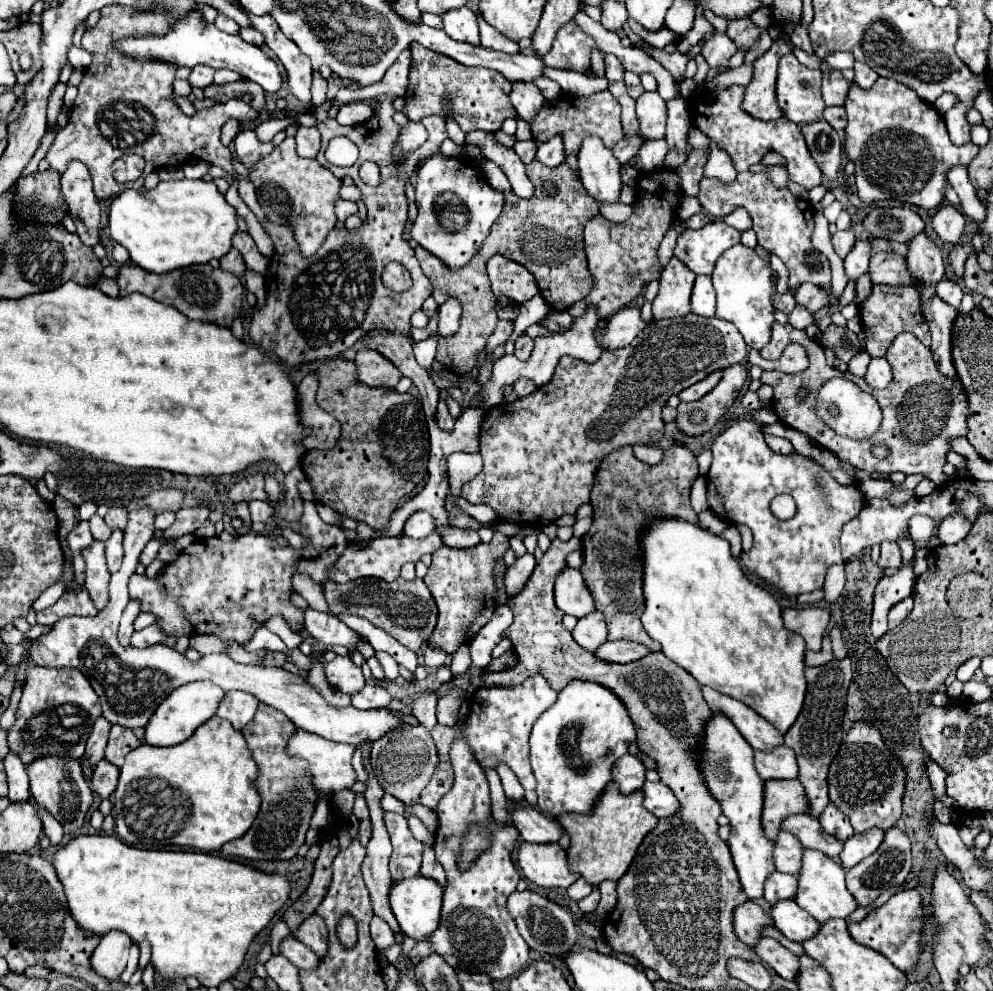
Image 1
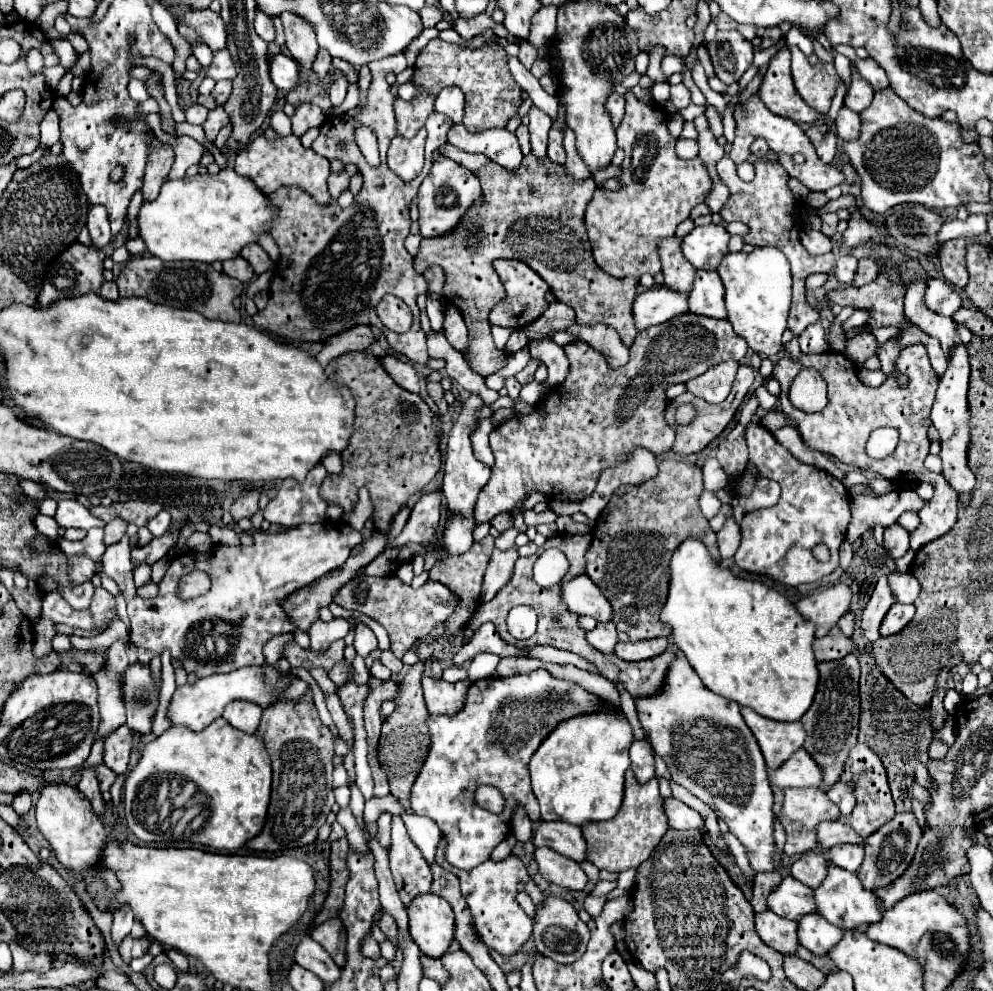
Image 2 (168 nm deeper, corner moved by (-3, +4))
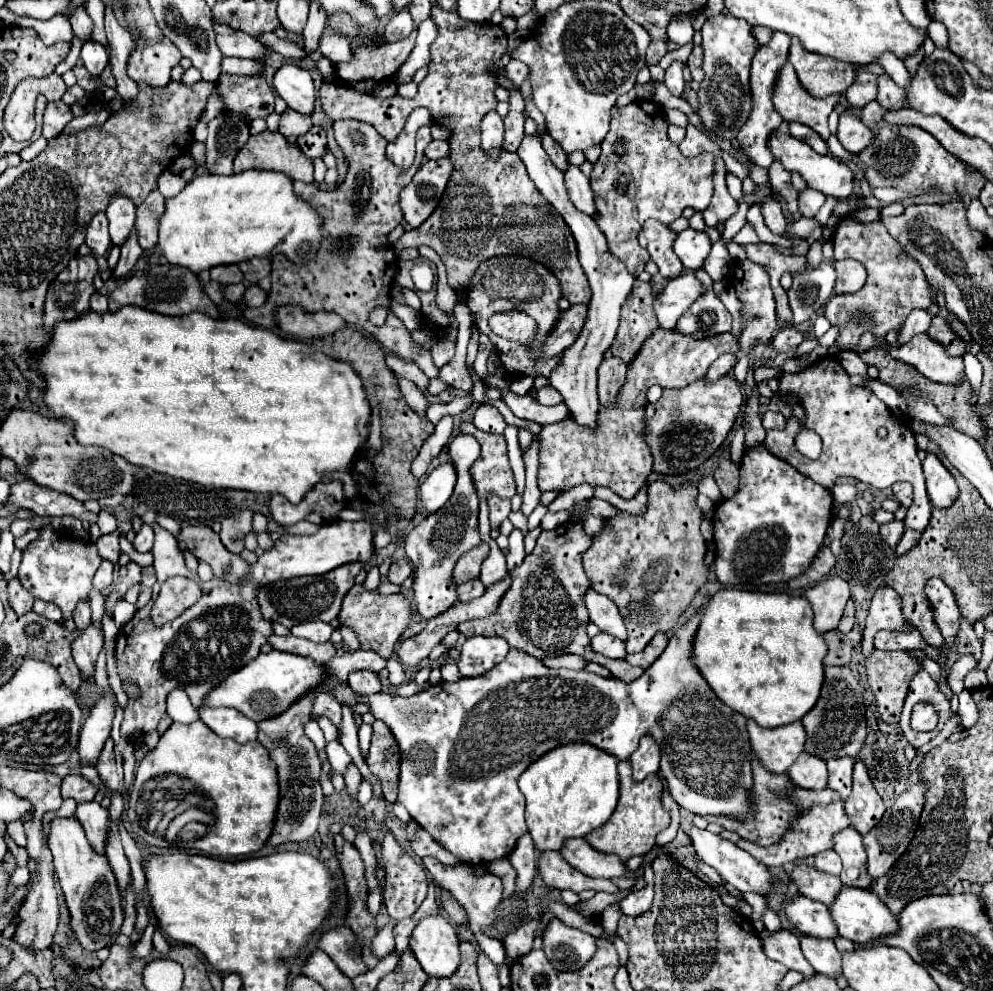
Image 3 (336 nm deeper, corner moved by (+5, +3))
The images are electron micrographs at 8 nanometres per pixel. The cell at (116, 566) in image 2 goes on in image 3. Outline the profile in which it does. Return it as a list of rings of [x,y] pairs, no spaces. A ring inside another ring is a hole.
[[[102,561],[102,565],[94,575],[94,589],[104,591],[112,583],[112,577],[114,577],[114,565],[110,565],[108,561]]]

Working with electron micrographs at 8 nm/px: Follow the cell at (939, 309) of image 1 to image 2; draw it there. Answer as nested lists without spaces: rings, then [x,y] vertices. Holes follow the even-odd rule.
[[[958,342],[950,350],[948,368],[946,368],[944,376],[940,378],[940,386],[938,386],[938,392],[936,392],[936,402],[932,406],[932,424],[940,430],[940,446],[942,446],[940,458],[942,458],[942,464],[944,464],[942,474],[946,476],[950,486],[954,486],[956,492],[970,492],[974,488],[974,482],[976,482],[974,472],[968,466],[968,450],[970,450],[968,376],[970,376],[970,364],[968,364],[966,346],[962,342]]]

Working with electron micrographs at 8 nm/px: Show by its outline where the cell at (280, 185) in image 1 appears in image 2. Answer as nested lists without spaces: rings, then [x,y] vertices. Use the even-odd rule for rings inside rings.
[[[290,134],[280,140],[264,140],[256,136],[246,148],[238,152],[238,158],[234,162],[234,170],[240,176],[250,178],[258,190],[264,194],[276,192],[280,186],[298,186],[300,190],[308,192],[318,206],[330,204],[330,192],[328,192],[328,176],[330,176],[330,162],[322,156],[318,156],[312,148],[304,148],[300,144],[300,138]]]

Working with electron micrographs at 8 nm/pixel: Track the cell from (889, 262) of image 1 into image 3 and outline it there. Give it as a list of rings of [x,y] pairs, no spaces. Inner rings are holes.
[[[854,259],[834,261],[834,269],[836,269],[836,275],[838,275],[836,285],[834,285],[836,295],[854,293],[866,283],[866,269],[864,269],[862,263],[858,263]]]

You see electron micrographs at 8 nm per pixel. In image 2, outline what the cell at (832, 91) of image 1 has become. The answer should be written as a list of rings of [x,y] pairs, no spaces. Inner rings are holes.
[[[854,72],[848,92],[844,96],[844,106],[854,112],[862,112],[866,106],[870,106],[872,96],[874,96],[874,88],[870,88],[868,82],[858,72]]]

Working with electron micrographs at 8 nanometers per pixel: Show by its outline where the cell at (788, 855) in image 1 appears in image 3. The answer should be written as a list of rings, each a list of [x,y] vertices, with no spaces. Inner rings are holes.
[[[798,865],[792,873],[792,881],[796,883],[798,891],[814,901],[820,901],[824,905],[832,905],[836,895],[842,889],[840,877],[832,875],[822,875],[814,867],[808,865]]]

